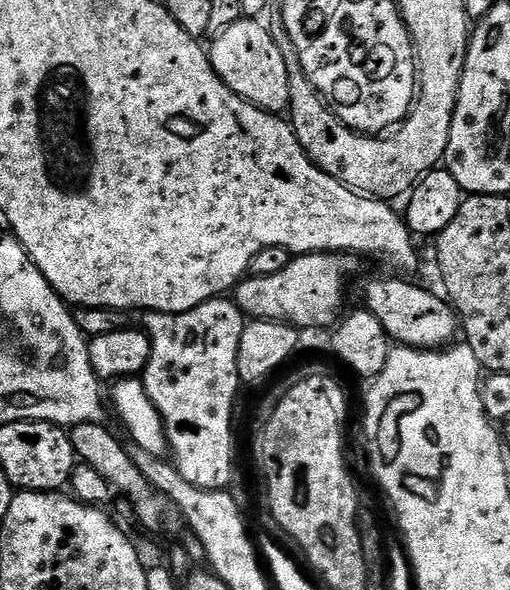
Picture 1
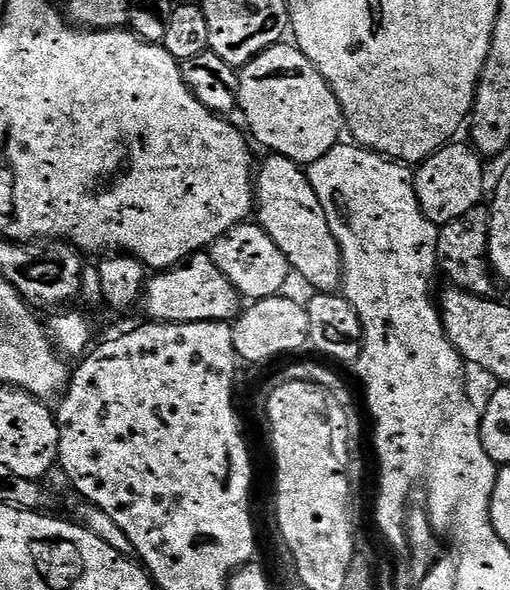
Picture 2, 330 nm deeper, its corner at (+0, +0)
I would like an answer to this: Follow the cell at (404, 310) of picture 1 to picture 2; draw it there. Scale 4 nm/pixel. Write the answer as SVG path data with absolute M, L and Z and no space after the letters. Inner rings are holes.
M275 154L265 155L264 165L259 165L254 176L258 193L258 207L254 216L260 227L274 238L274 246L288 259L288 267L296 272L316 292L336 292L344 282L344 259L338 242L326 222L326 210L310 186L308 173L290 158Z

